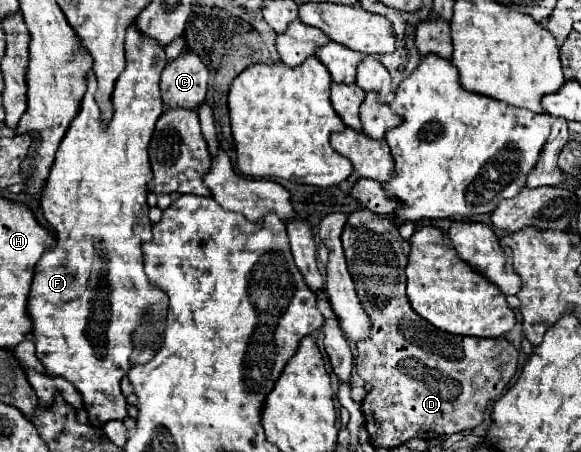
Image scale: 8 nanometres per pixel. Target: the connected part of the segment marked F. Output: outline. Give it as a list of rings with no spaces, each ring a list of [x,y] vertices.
[[[134,23],[126,29],[126,69],[116,79],[112,93],[114,115],[106,125],[100,115],[100,107],[94,101],[96,79],[94,71],[86,73],[86,93],[82,97],[82,109],[70,123],[58,151],[50,175],[44,183],[40,205],[46,221],[52,225],[58,237],[58,245],[50,249],[36,265],[36,275],[32,283],[28,313],[34,323],[34,343],[36,355],[42,361],[48,375],[66,377],[82,393],[86,411],[90,419],[106,423],[110,419],[126,419],[126,401],[120,391],[120,379],[130,369],[132,353],[132,333],[142,321],[144,313],[152,313],[158,331],[164,329],[166,317],[166,293],[154,287],[146,273],[142,261],[142,243],[152,239],[152,221],[148,219],[148,181],[152,179],[148,143],[154,133],[158,117],[164,113],[160,97],[160,73],[166,65],[164,49],[158,49],[154,41],[146,41]]]

